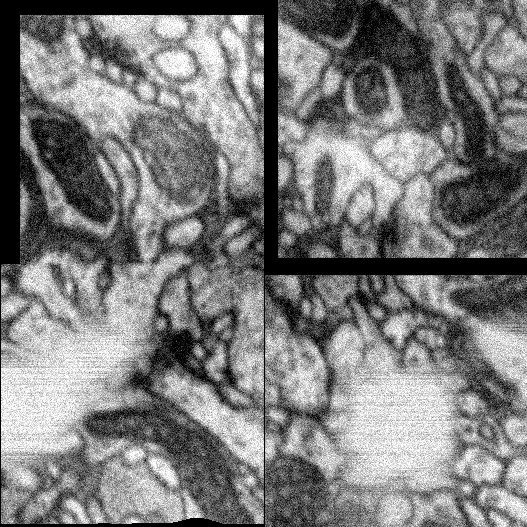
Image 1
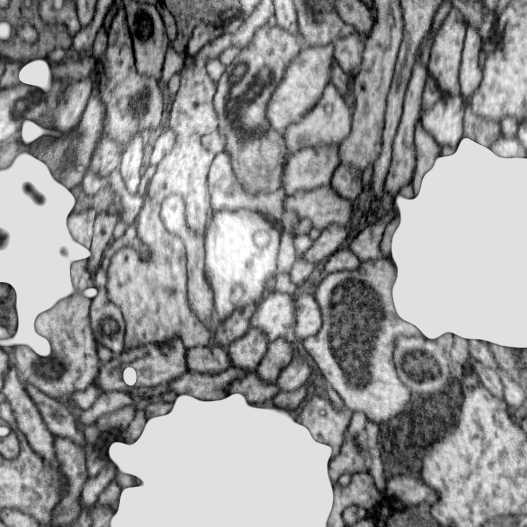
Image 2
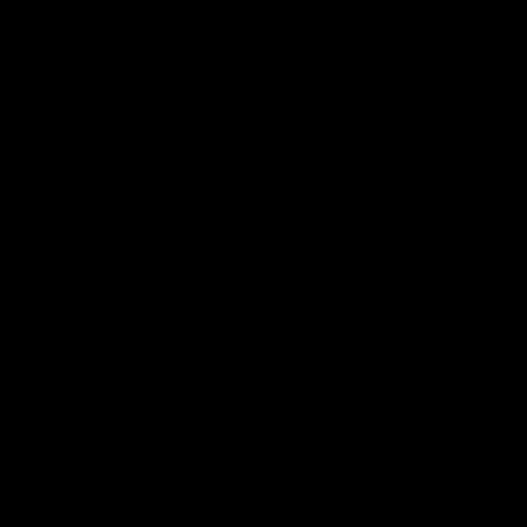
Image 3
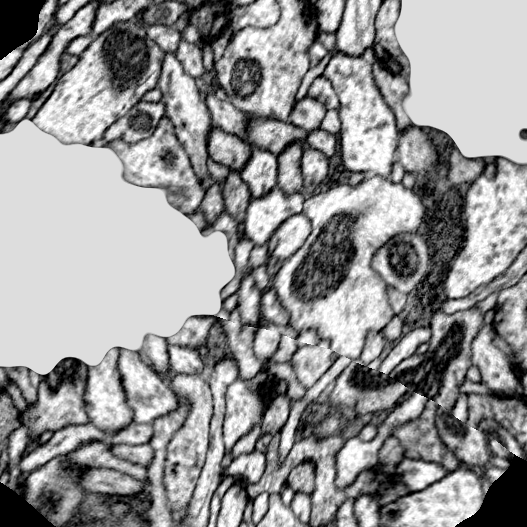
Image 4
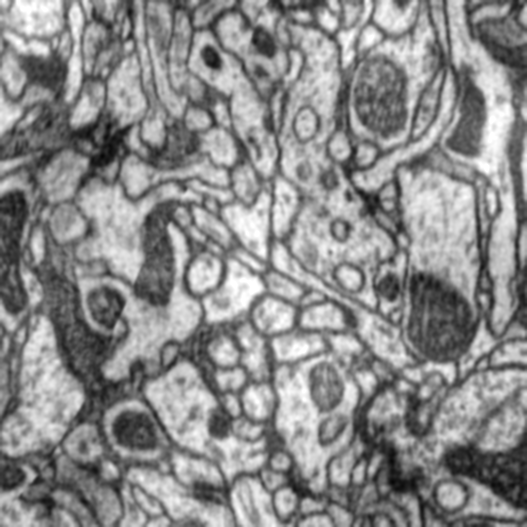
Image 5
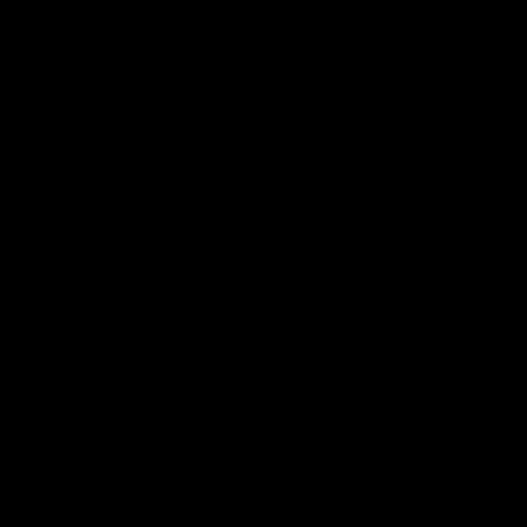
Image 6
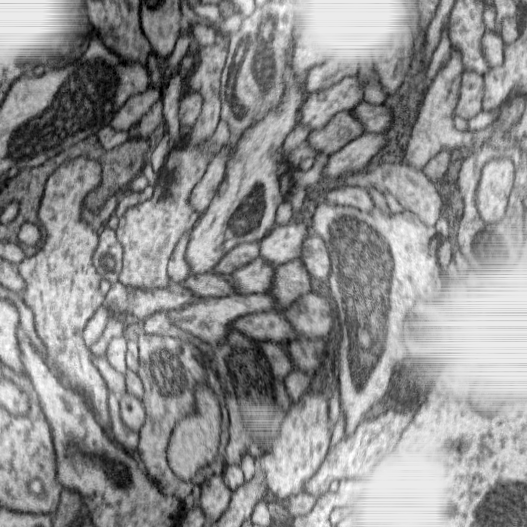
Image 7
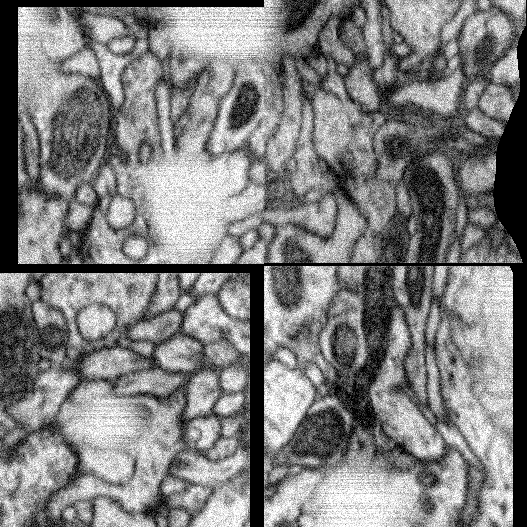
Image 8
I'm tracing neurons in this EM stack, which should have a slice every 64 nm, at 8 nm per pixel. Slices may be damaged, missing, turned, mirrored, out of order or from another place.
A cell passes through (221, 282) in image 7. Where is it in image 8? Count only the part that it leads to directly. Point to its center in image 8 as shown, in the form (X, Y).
(111, 363)

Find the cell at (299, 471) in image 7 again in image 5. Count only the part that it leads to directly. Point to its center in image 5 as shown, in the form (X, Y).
(192, 416)

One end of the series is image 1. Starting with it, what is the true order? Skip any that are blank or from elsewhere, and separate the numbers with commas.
1, 8, 5, 4, 2, 7

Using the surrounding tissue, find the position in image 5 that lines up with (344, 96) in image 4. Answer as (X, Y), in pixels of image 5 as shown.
(228, 438)

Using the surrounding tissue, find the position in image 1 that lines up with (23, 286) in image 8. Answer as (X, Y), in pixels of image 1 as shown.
(73, 38)

